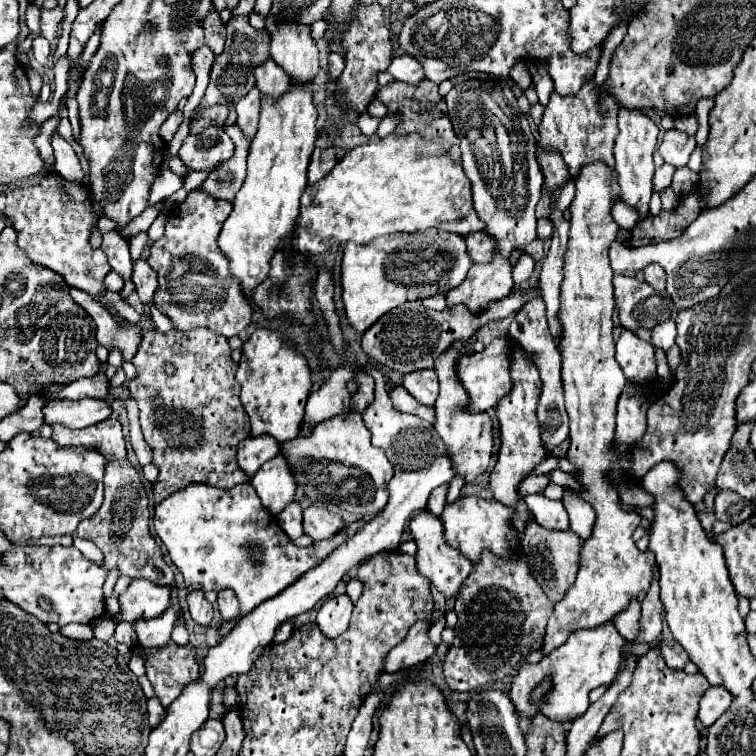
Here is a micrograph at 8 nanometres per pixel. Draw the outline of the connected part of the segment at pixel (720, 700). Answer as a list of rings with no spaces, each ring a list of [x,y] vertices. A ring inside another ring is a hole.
[[[709,686],[709,690],[701,698],[697,718],[705,726],[711,726],[719,718],[719,714],[725,714],[729,710],[731,702],[733,702],[733,696],[723,686]]]

